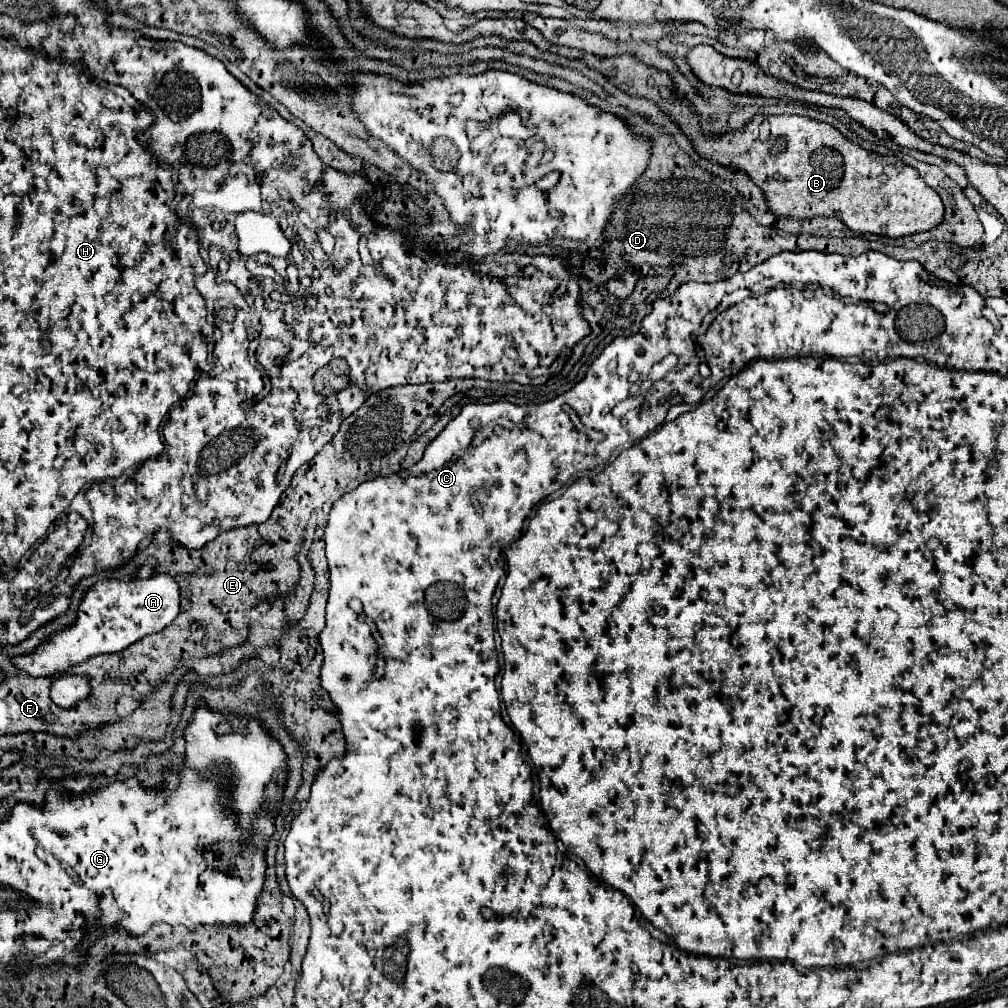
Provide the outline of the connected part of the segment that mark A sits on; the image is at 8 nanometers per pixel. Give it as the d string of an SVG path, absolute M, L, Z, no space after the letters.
M164 573L152 575L148 581L104 581L86 593L78 619L70 629L58 631L50 641L42 643L34 653L24 657L14 657L18 669L34 675L48 677L54 673L66 673L74 663L90 659L100 653L124 651L132 643L140 641L150 633L162 631L174 621L180 611L180 591L178 583Z

